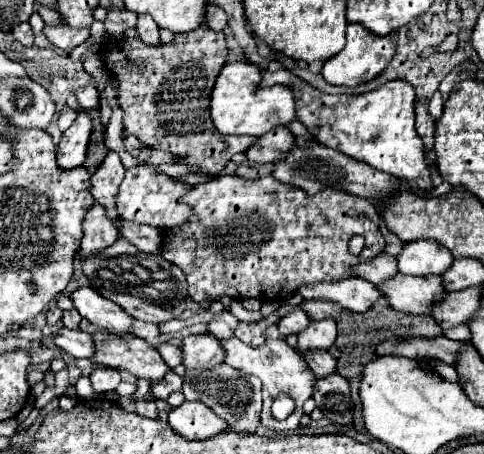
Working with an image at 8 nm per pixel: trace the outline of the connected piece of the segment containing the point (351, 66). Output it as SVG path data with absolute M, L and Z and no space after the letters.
M348 23L346 45L332 59L324 61L322 77L332 85L350 85L350 87L362 83L362 81L370 81L386 67L386 63L392 59L394 51L396 51L396 45L390 35L380 37L380 35L364 29L364 25L360 25L360 23Z

